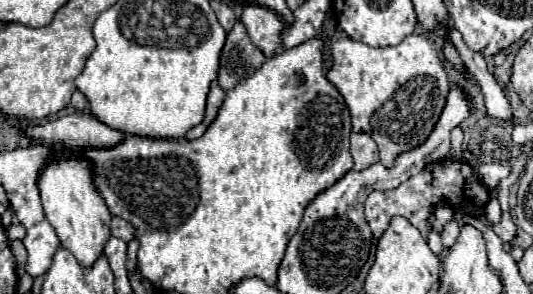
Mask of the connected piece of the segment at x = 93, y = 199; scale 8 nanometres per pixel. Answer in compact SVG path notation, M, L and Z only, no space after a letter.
M75 111L55 121L45 121L39 125L25 125L19 131L35 143L45 143L51 149L51 161L47 161L39 173L39 193L43 201L45 215L57 237L61 247L69 249L81 265L93 265L93 261L103 253L103 245L109 239L109 221L111 213L105 205L105 199L97 191L93 183L93 169L95 163L83 155L89 149L113 149L117 147L127 135L123 131L111 129L109 125L101 123L89 111Z

